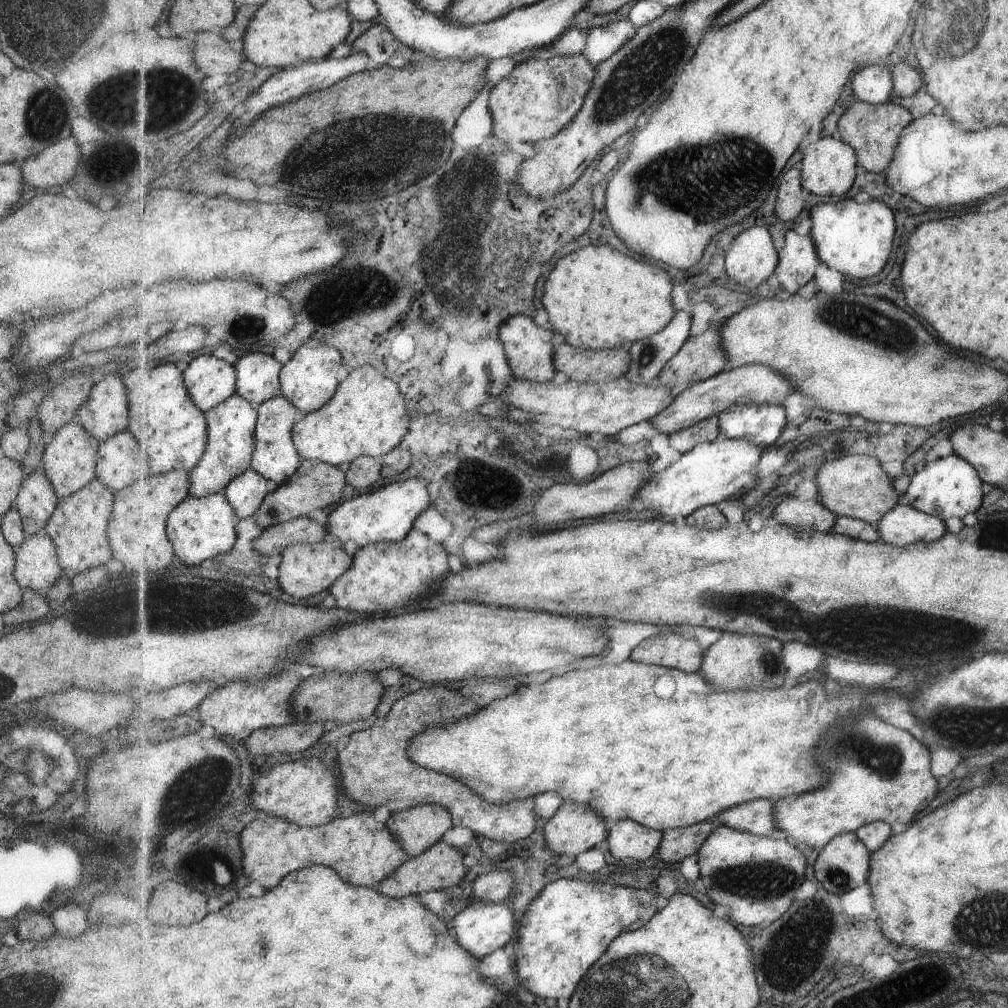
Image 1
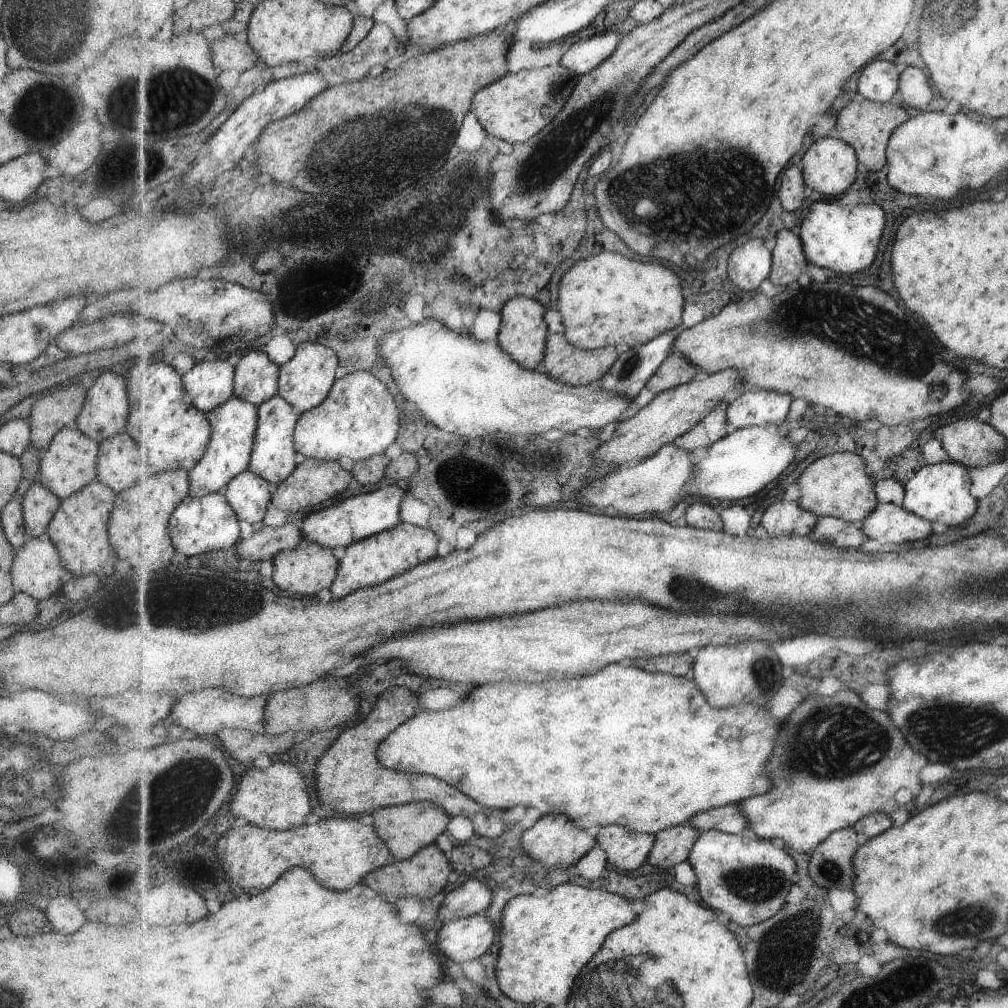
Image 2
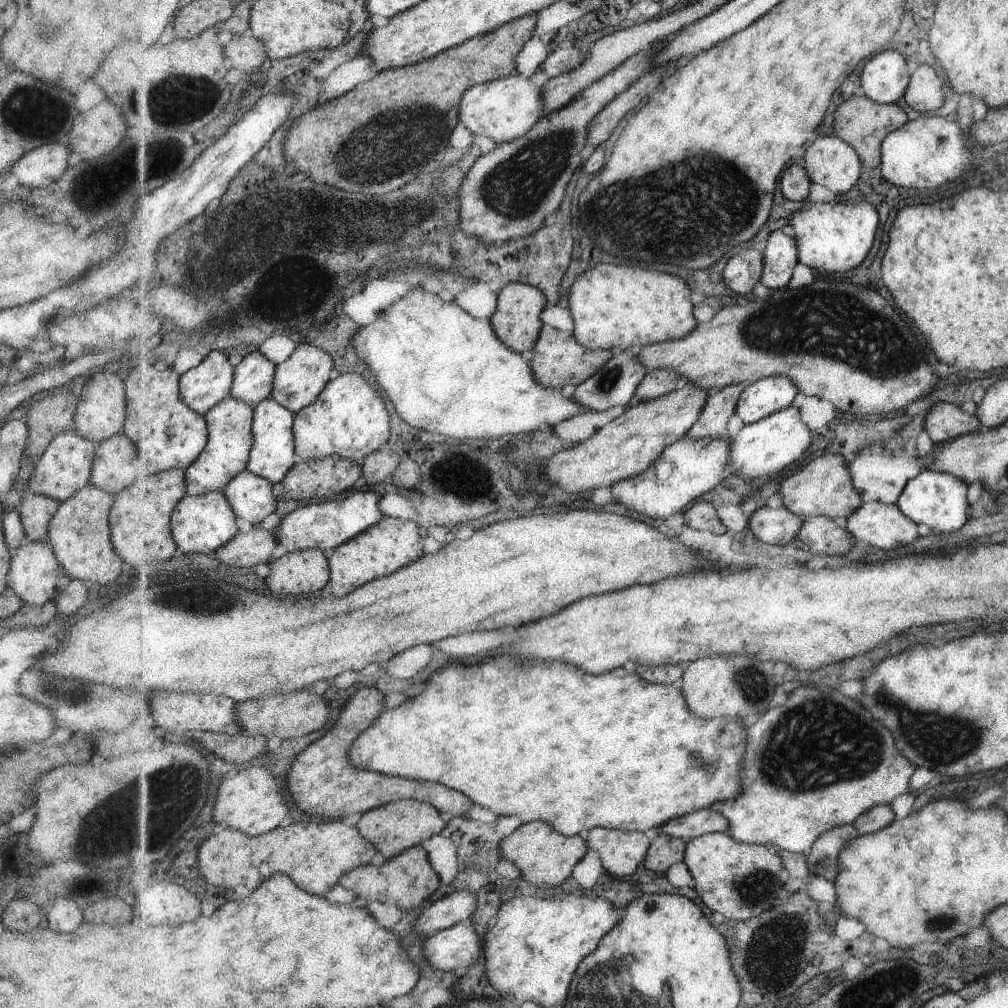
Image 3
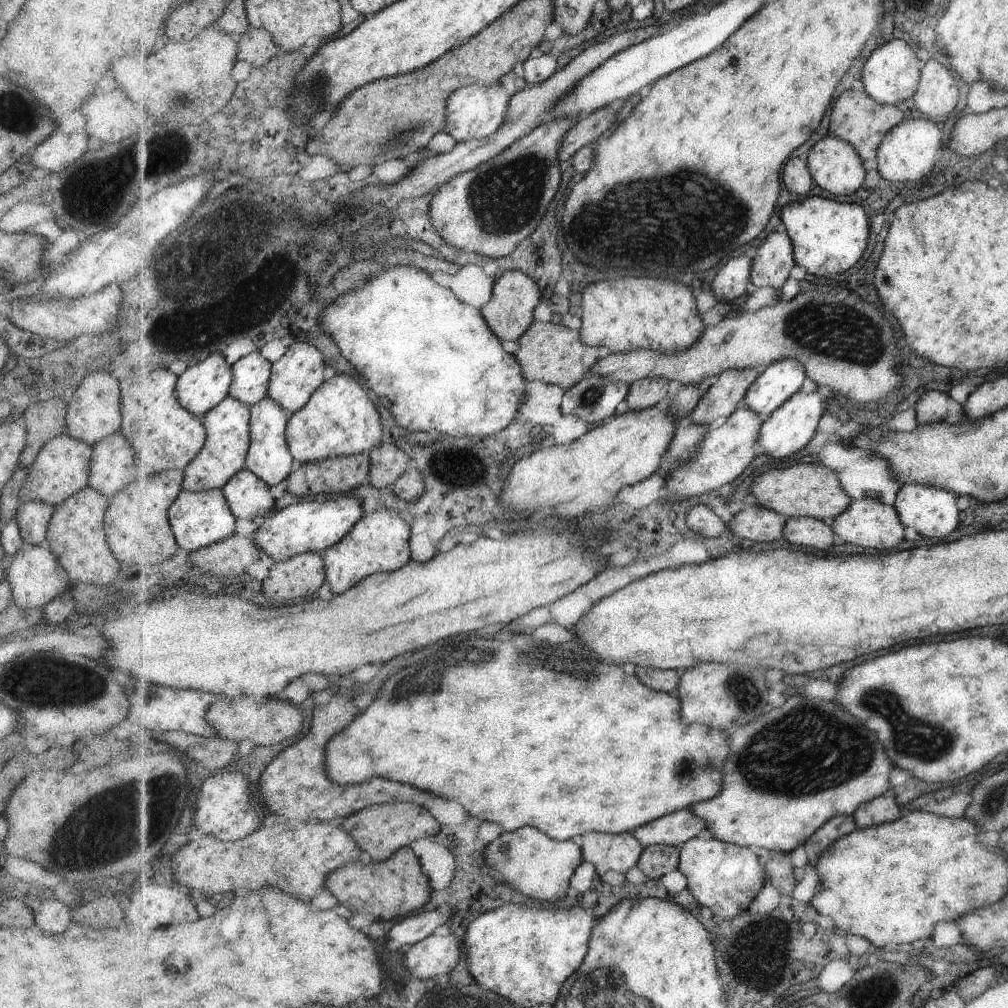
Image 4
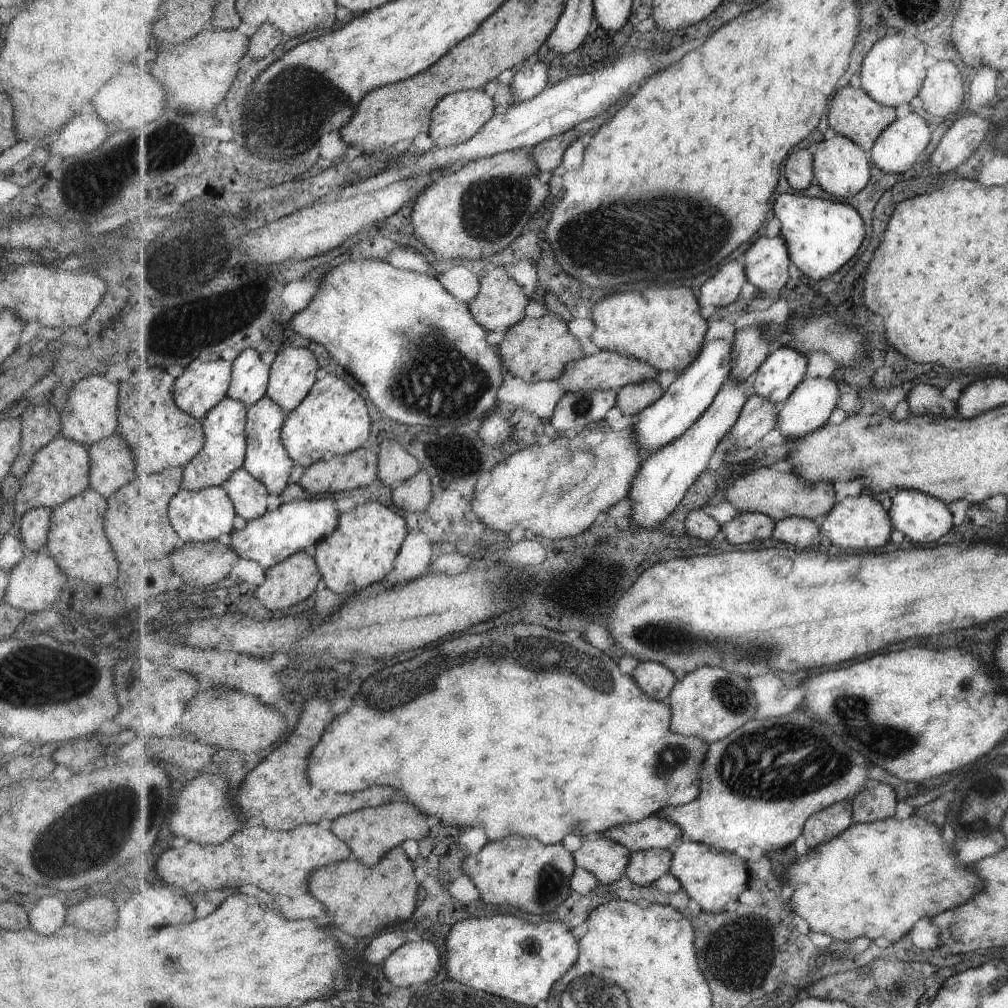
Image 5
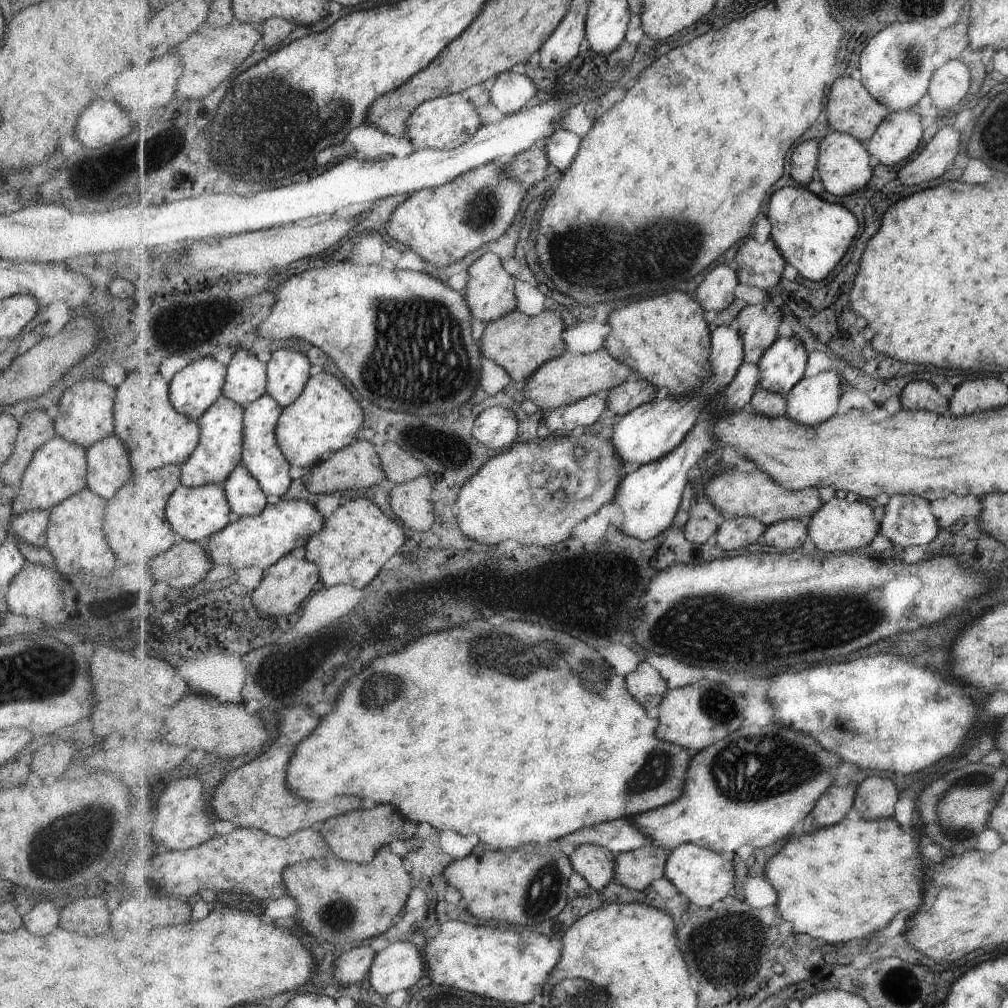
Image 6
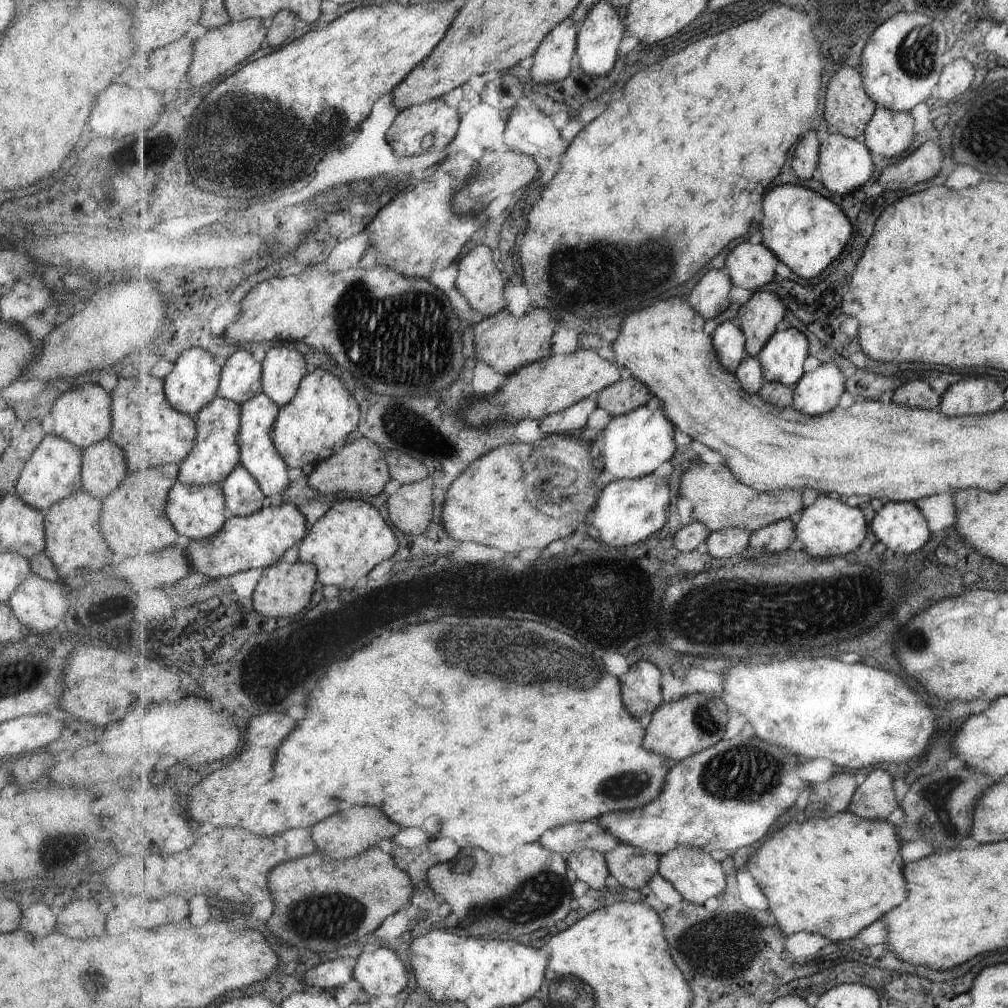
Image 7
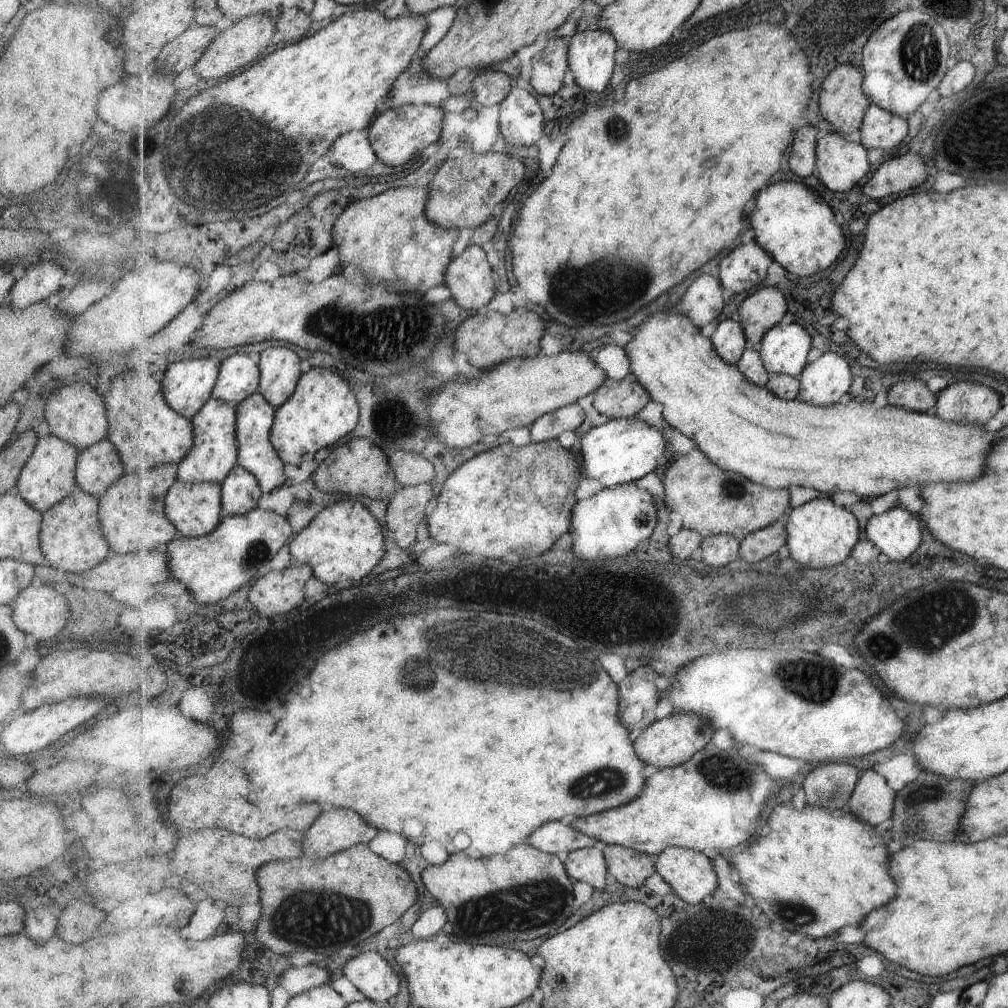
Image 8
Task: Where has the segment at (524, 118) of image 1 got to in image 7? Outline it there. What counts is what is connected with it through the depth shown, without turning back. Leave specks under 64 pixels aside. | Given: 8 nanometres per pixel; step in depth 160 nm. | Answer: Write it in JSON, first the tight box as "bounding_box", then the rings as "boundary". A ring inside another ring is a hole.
{"bounding_box":[386,98,459,158],"boundary":[[[439,98],[410,106],[399,113],[396,122],[386,132],[388,143],[393,147],[395,154],[401,158],[409,158],[409,156],[435,150],[441,153],[453,142],[453,138],[459,132],[459,114],[454,106]]]}

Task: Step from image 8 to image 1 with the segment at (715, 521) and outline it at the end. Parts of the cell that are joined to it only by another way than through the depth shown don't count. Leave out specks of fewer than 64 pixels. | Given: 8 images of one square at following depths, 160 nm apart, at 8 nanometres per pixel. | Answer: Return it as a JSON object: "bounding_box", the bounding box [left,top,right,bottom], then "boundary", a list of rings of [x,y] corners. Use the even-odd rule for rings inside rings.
{"bounding_box":[816,455,898,524],"boundary":[[[847,455],[826,462],[816,471],[821,501],[839,517],[851,517],[869,524],[878,522],[898,506],[898,491],[892,478],[881,468],[881,461],[871,455]]]}

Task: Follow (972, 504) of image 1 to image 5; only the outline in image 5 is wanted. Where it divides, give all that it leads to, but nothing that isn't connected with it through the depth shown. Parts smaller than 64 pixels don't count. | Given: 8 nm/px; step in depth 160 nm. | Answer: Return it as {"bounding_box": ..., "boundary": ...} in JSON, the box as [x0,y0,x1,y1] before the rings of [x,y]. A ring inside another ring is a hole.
{"bounding_box":[888,489,954,544],"boundary":[[[901,489],[891,499],[892,504],[888,510],[894,529],[917,544],[933,544],[941,536],[949,534],[954,524],[954,514],[950,506],[941,499],[932,497],[921,491]]]}

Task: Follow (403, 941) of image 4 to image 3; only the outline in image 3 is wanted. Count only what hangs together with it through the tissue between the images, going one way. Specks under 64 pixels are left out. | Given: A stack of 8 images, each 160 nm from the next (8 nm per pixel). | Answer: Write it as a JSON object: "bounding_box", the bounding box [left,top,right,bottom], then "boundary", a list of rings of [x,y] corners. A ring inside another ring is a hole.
{"bounding_box":[413,888,477,937],"boundary":[[[467,888],[456,890],[424,908],[413,929],[419,936],[429,937],[470,919],[477,908],[477,897]]]}

